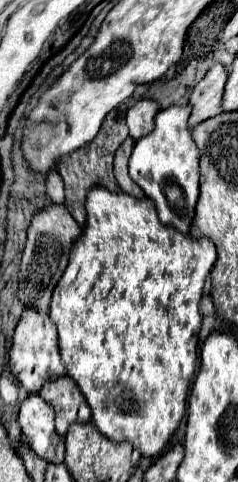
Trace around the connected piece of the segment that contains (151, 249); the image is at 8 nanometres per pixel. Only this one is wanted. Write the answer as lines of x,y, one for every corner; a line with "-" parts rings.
95,186
87,194
87,224
81,234
81,238
75,242
69,258
69,266
63,272
59,284
55,286
49,316
57,326
59,332
59,350
61,350
61,360
67,366
67,374
79,384
89,408
95,426
99,426
101,434
107,434
107,438
115,442
129,442
133,448
137,448
143,456
159,456
173,436
173,432
179,428
185,410
187,410
187,394
189,386
195,374
195,364
197,364
197,340
199,340
199,328
201,328
201,310
199,302
203,296
203,286
207,276
211,274
211,268
215,264
217,252
215,244
209,238
195,240
189,234
181,234
179,230
159,222
157,218
157,208
151,198
135,198
125,192
109,192
107,188

